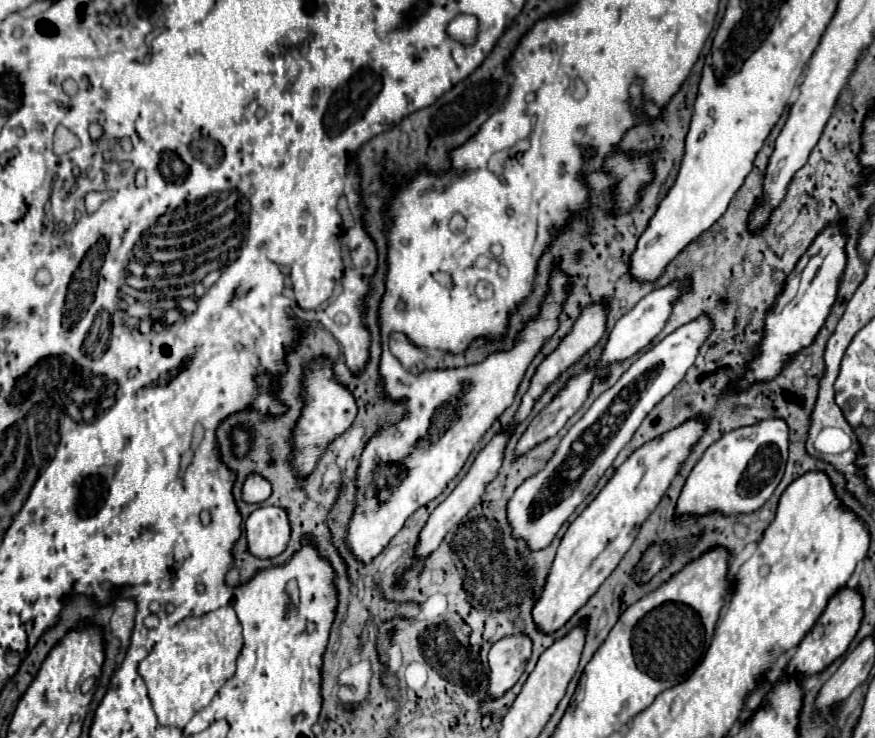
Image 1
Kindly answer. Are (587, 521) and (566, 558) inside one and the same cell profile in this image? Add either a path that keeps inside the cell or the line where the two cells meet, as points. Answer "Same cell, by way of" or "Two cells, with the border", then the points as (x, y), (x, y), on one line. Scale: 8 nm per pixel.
Same cell, by way of (566, 557)

